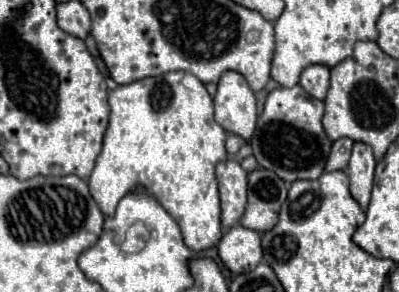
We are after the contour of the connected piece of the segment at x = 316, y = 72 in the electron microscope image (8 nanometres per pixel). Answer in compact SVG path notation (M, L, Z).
M313 64L303 70L299 84L305 88L305 92L317 100L323 100L329 90L329 66Z

